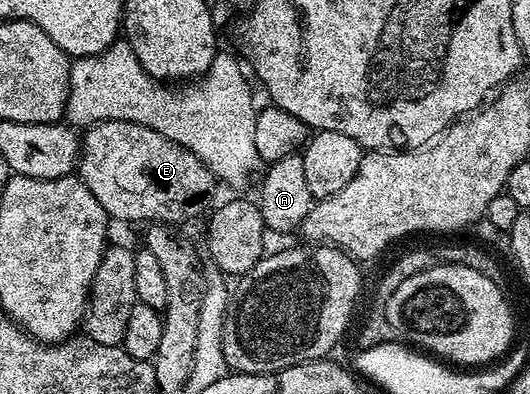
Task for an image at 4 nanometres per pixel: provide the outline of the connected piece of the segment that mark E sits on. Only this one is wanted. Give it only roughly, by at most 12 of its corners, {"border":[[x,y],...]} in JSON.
{"border":[[137,122],[90,125],[77,175],[115,220],[187,220],[213,177]]}

